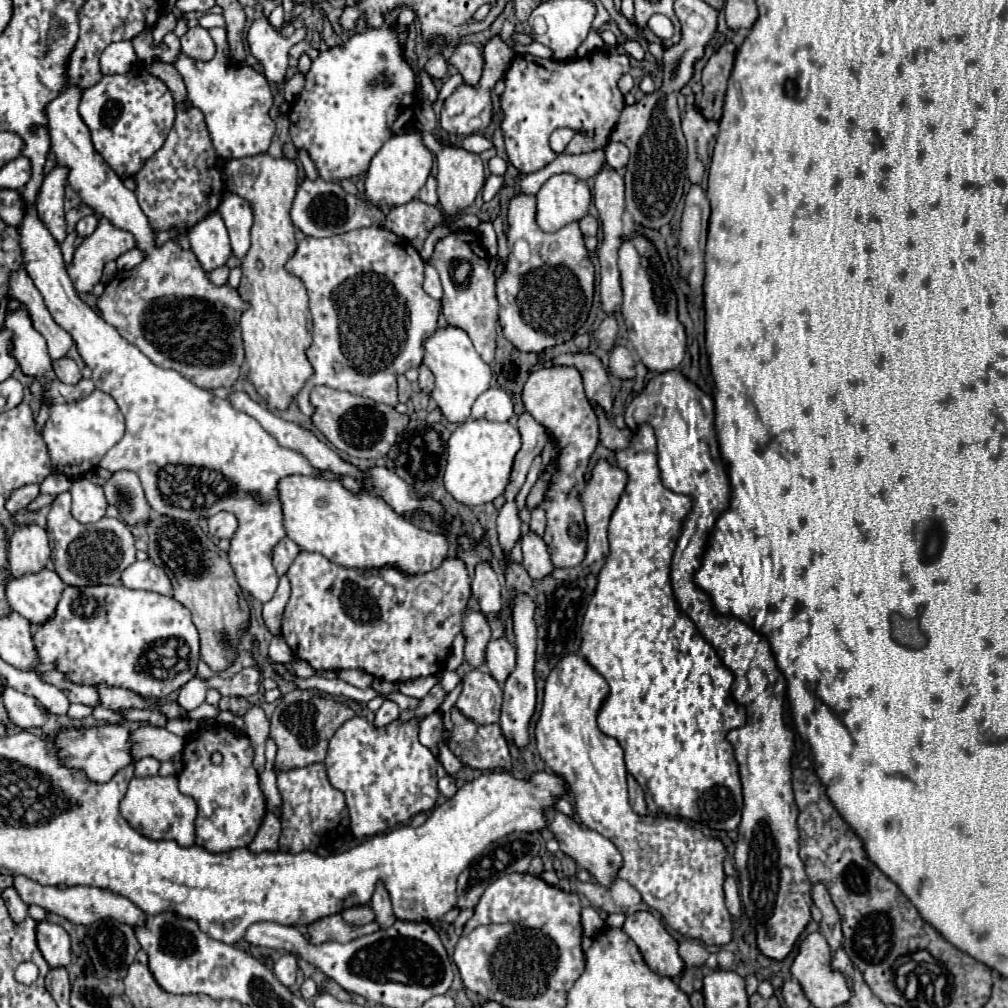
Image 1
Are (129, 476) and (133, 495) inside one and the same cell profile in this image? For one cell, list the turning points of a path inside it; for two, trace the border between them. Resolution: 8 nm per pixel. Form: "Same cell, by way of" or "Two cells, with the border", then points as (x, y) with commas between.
Same cell, by way of (132, 486)

